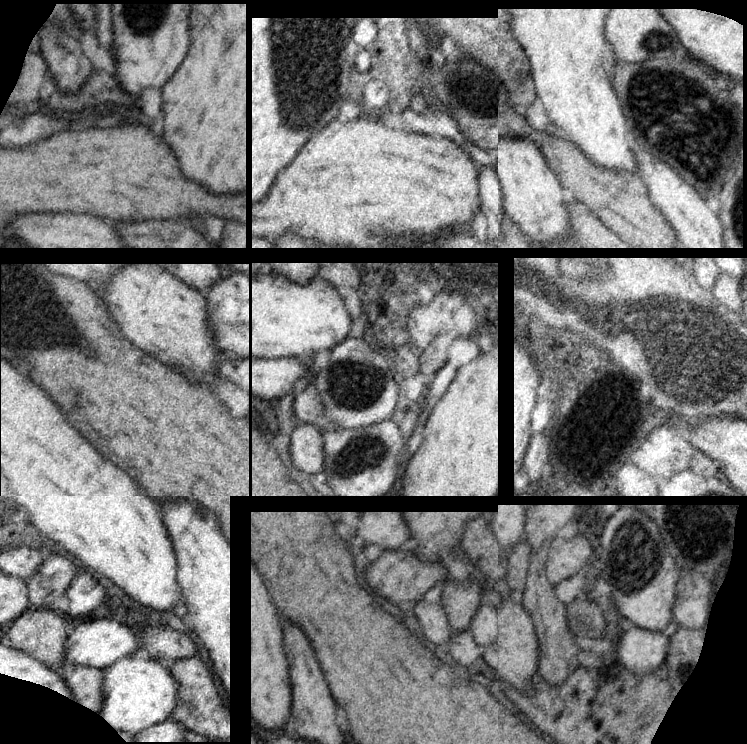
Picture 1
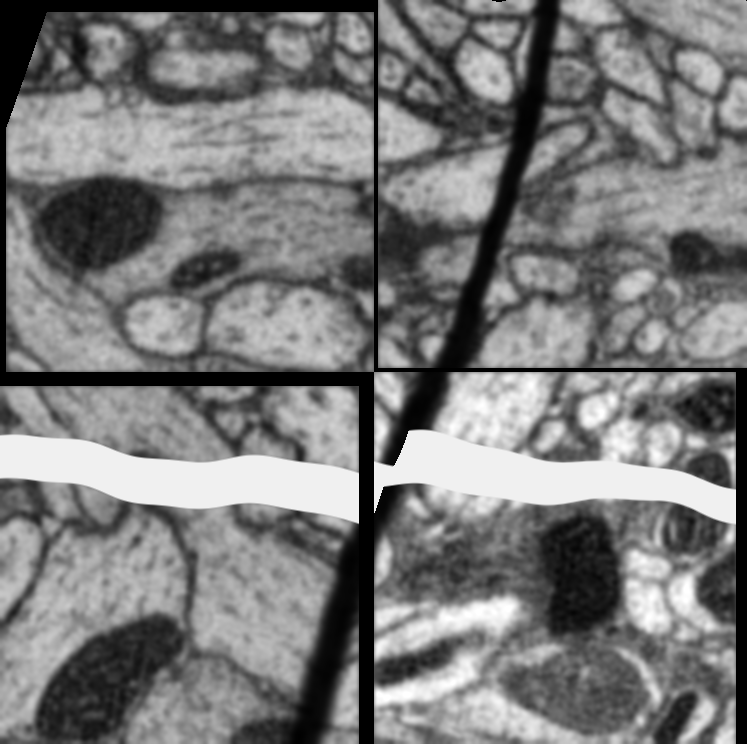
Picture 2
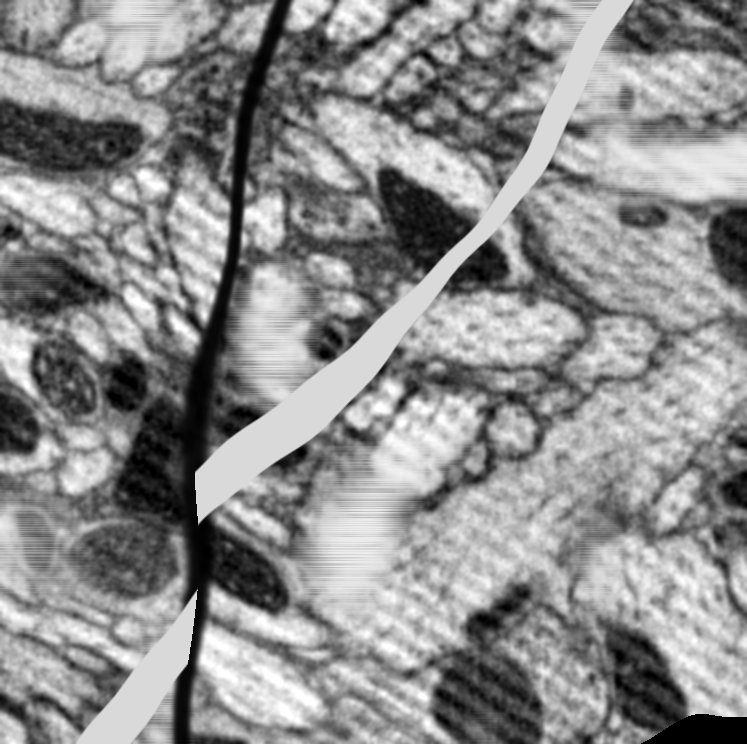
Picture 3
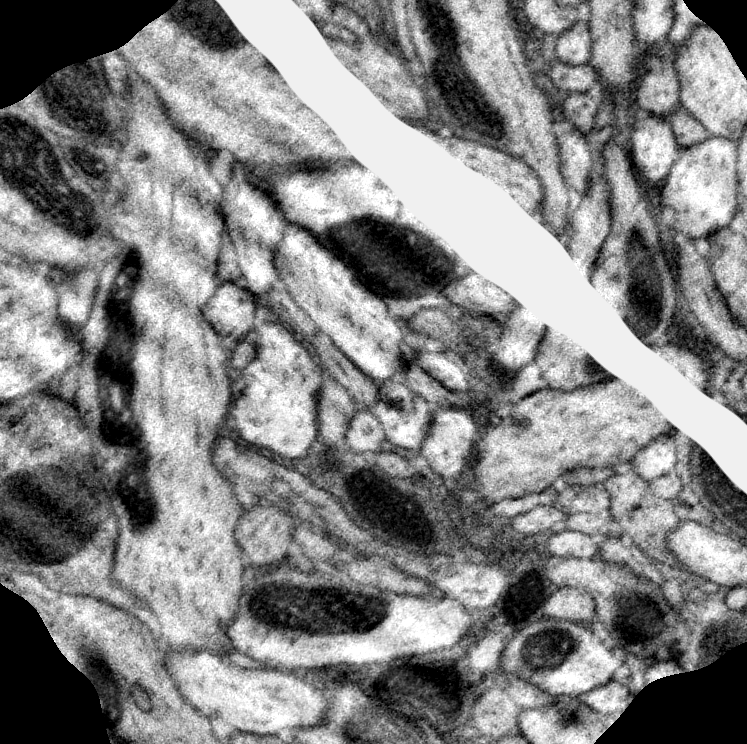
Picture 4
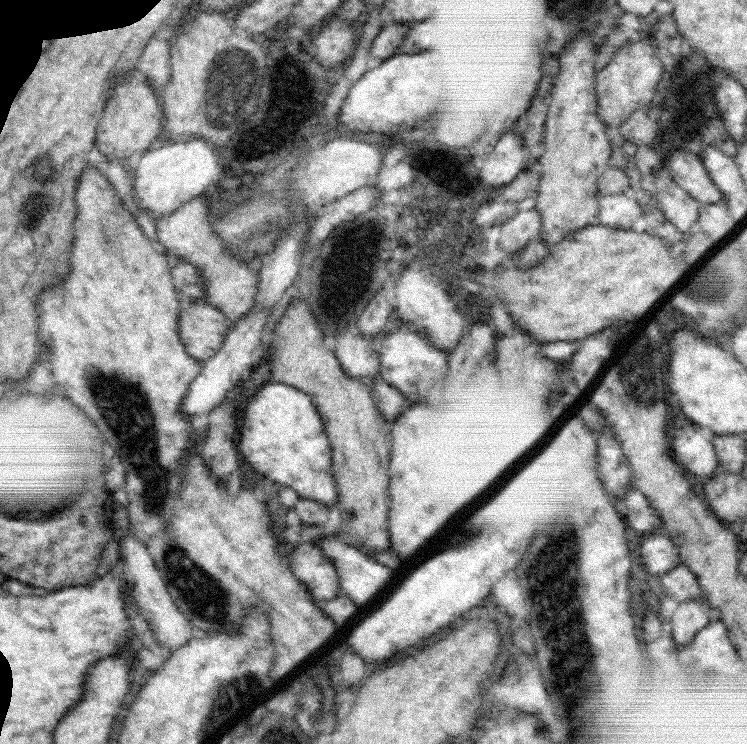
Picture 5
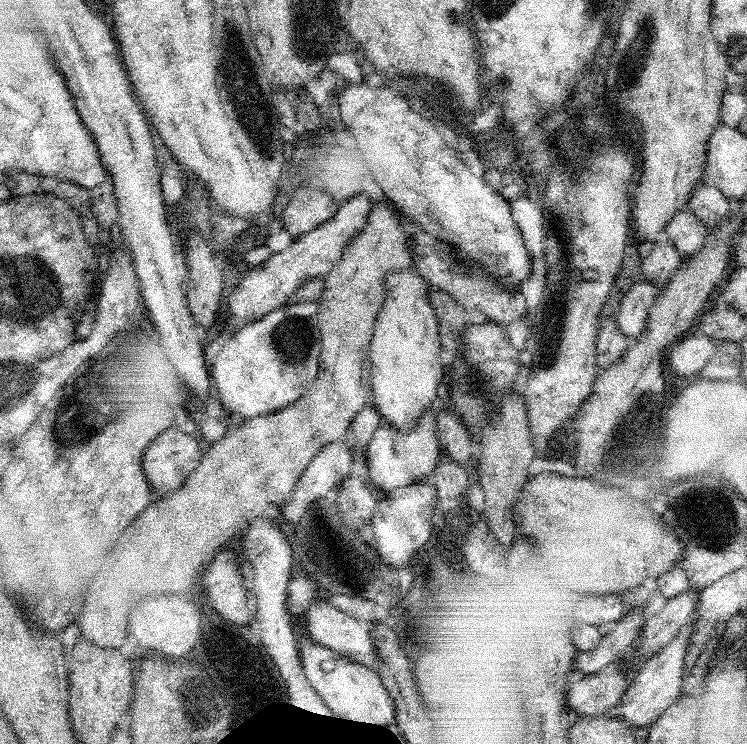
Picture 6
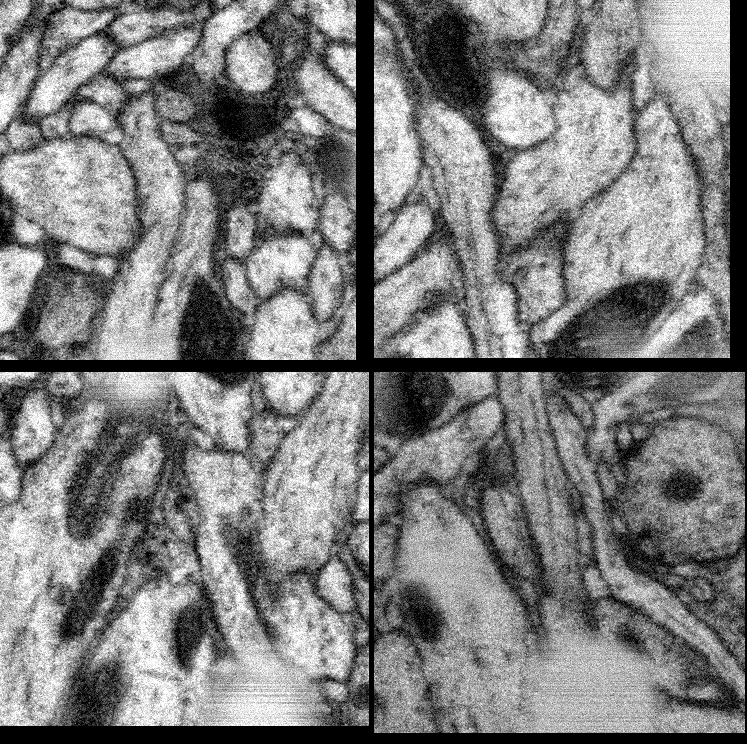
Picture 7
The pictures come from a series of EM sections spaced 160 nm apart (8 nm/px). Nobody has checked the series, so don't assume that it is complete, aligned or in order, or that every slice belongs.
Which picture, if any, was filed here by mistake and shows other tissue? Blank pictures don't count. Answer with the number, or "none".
none

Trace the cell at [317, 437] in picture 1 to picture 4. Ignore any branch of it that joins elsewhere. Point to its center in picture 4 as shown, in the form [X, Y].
[441, 367]

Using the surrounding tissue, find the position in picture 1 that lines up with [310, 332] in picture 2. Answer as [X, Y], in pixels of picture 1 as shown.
[224, 351]

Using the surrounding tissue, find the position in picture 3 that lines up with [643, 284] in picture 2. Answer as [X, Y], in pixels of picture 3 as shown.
[160, 188]

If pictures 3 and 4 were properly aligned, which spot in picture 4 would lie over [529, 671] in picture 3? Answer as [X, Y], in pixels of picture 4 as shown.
[54, 462]

